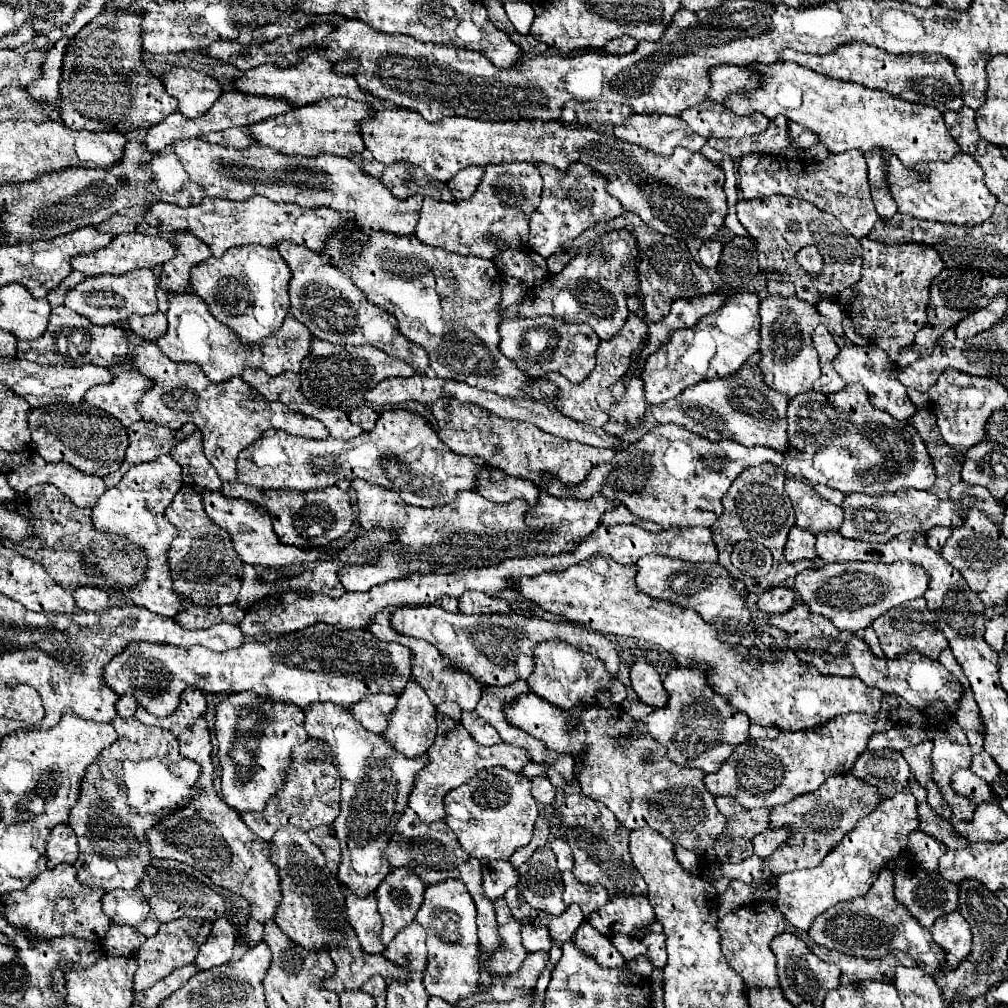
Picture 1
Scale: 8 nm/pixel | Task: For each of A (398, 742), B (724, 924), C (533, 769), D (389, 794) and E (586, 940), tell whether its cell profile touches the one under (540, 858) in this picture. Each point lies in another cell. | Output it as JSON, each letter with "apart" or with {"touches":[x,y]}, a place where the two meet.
{"A":"apart","B":"apart","C":"apart","D":"apart","E":"apart"}

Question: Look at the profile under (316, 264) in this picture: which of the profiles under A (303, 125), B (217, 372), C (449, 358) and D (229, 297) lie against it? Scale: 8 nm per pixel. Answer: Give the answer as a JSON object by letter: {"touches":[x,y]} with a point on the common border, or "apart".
{"A":"apart","B":{"touches":[302,323]},"C":{"touches":[380,309]},"D":{"touches":[289,275]}}

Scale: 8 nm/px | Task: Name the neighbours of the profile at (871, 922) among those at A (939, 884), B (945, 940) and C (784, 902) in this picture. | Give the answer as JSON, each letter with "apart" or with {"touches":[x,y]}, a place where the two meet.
{"A":{"touches":[901,903]},"B":{"touches":[940,947]},"C":{"touches":[848,899]}}

